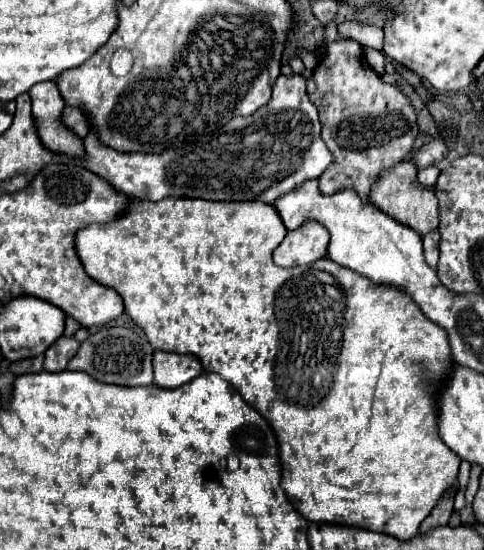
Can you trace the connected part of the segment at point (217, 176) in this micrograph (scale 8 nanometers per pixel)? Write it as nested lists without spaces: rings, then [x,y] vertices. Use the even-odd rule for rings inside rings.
[[[279,75],[273,85],[271,101],[255,111],[251,117],[235,117],[231,119],[221,131],[213,135],[201,137],[193,147],[185,147],[181,151],[169,149],[163,153],[121,153],[107,145],[103,145],[95,133],[85,137],[85,161],[77,163],[87,167],[89,171],[97,173],[99,177],[107,179],[117,191],[147,199],[147,201],[161,201],[169,195],[177,197],[199,197],[209,201],[265,201],[273,203],[277,197],[299,189],[305,181],[321,177],[321,173],[333,161],[331,151],[321,139],[321,123],[317,107],[307,97],[307,85],[303,75]]]

